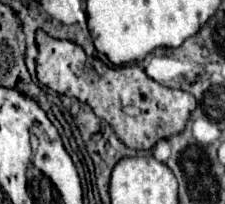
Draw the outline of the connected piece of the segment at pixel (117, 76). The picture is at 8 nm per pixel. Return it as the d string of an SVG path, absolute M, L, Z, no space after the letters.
M44 30L36 32L36 44L40 52L36 60L38 80L58 94L68 94L86 102L98 118L112 126L116 136L128 148L150 150L160 138L170 138L182 132L194 112L196 100L192 94L154 82L138 64L108 68L98 58L88 56L78 44L56 40Z

